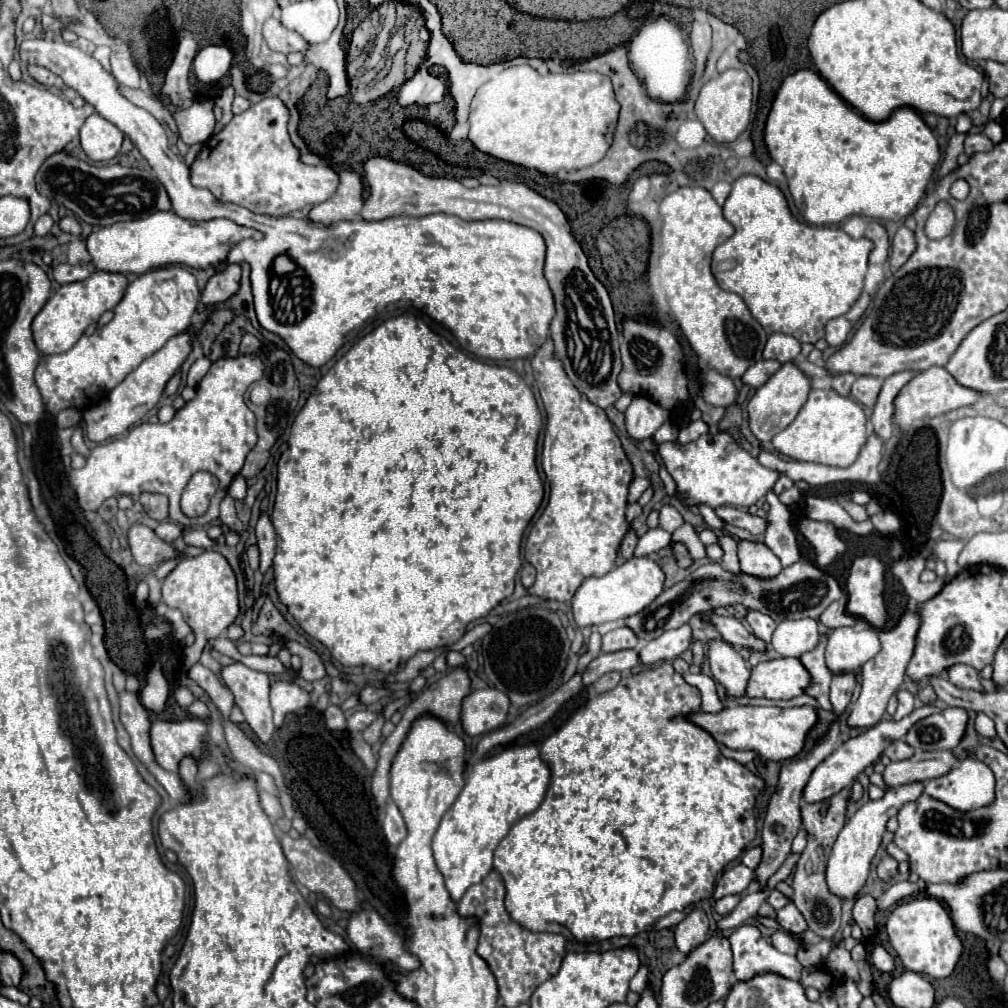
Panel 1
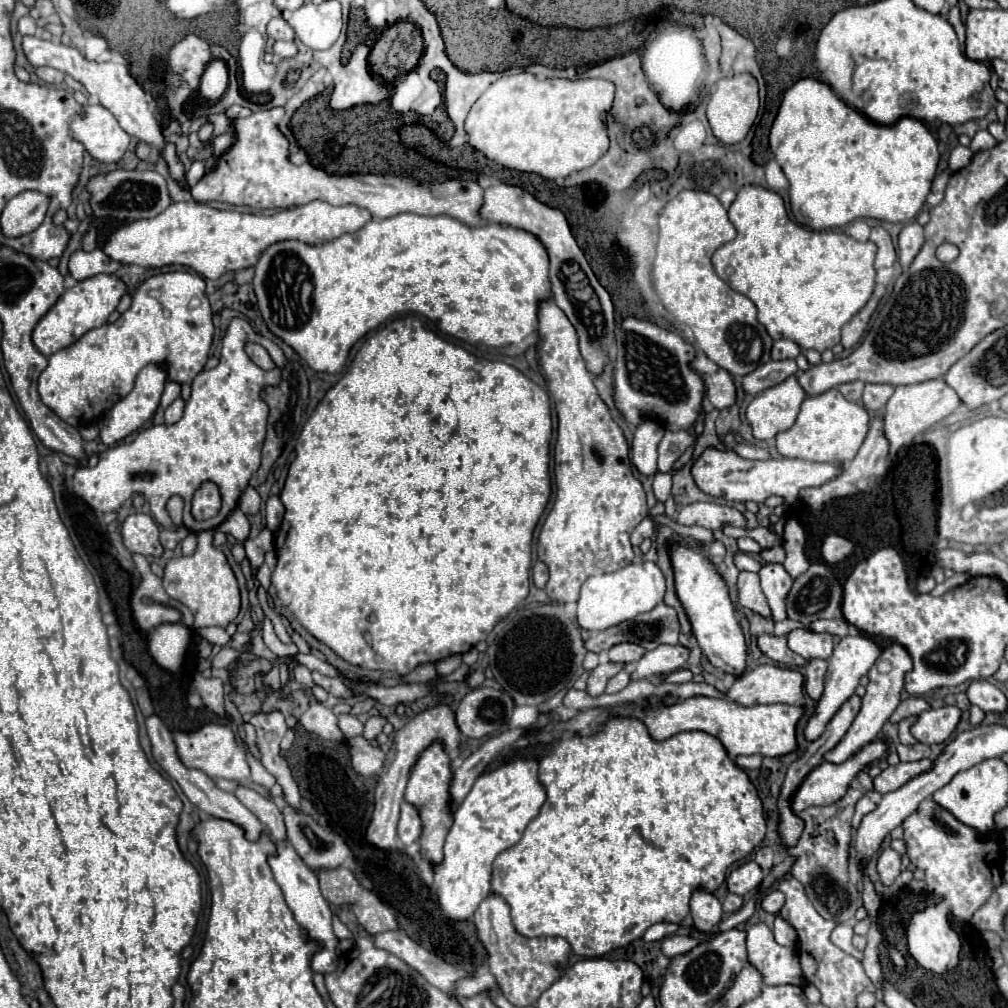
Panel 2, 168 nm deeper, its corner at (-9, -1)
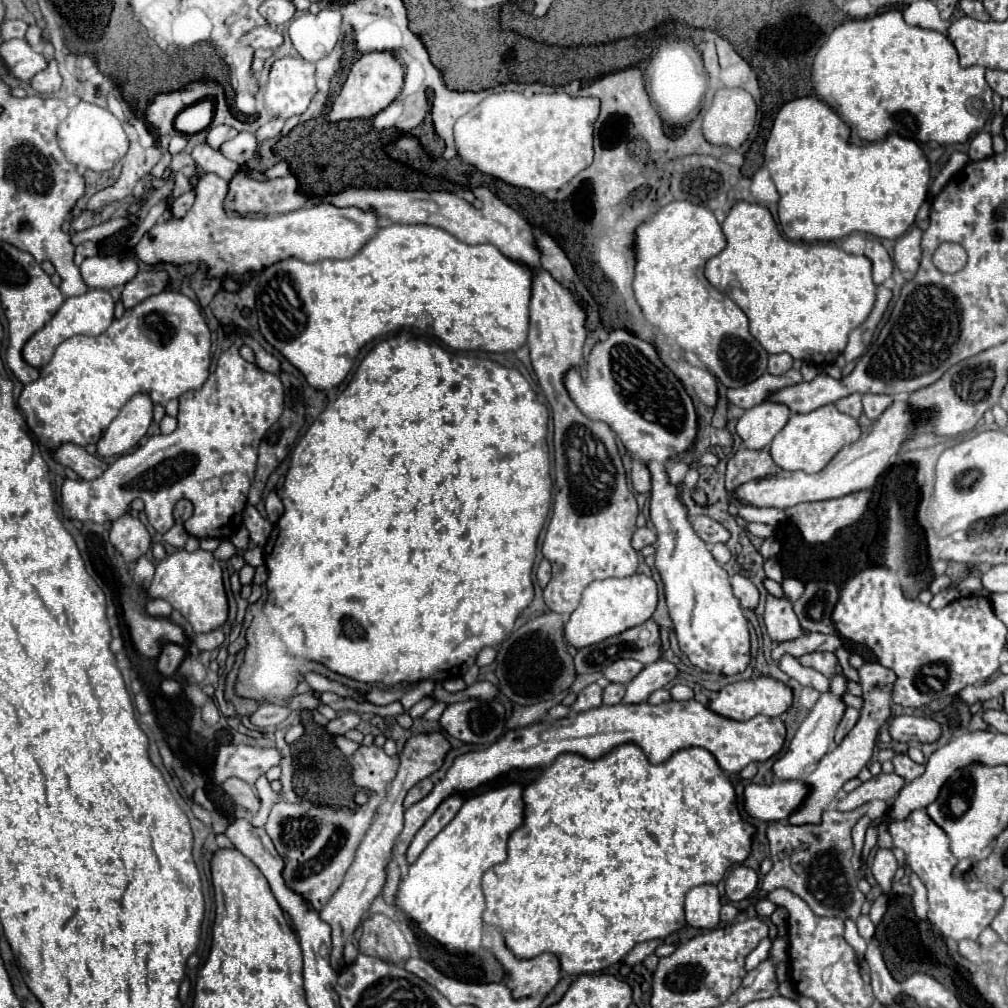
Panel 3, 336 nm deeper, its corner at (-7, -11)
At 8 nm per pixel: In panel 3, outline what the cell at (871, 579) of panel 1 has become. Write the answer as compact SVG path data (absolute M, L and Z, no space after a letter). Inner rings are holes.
M869 567L849 579L831 615L839 635L867 645L877 661L897 675L893 683L893 703L921 707L941 697L951 697L977 681L987 681L999 669L999 655L1005 647L1007 627L995 617L987 597L959 597L943 609L931 609L917 599L905 599L899 579L885 567Z

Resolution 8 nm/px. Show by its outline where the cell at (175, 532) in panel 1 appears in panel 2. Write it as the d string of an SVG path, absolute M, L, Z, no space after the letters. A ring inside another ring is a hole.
M177 527L177 529L161 529L161 543L165 549L175 549L185 537L189 535L189 531L185 527Z

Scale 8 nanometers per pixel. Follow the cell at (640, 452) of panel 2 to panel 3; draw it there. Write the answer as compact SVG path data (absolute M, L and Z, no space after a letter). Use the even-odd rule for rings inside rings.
M635 461L631 467L631 485L637 493L649 493L651 489L651 473L645 467L645 463Z

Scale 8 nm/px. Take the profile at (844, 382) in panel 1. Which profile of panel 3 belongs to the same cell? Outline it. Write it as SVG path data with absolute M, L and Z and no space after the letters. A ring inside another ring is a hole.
M859 393L847 395L847 397L839 399L835 405L837 405L837 409L839 409L841 413L851 415L853 419L859 419L859 415L863 413L863 407L861 407L861 395L859 395Z

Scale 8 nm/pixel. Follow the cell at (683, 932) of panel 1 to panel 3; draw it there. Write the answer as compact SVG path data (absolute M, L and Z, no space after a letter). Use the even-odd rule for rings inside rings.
M697 885L685 895L685 917L695 929L715 929L719 925L721 899L715 885Z

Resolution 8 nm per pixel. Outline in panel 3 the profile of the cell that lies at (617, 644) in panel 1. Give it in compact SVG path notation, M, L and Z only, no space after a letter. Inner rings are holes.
M619 659L605 669L605 677L615 683L629 683L645 665L635 659Z

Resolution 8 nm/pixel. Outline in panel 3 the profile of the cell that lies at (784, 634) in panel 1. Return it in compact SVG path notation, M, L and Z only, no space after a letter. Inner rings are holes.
M809 653L809 655L803 655L799 661L801 665L813 667L829 679L837 673L837 657L833 653Z

